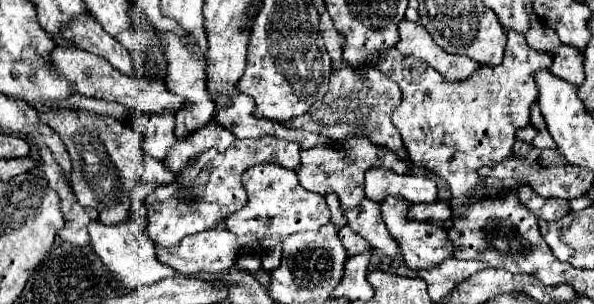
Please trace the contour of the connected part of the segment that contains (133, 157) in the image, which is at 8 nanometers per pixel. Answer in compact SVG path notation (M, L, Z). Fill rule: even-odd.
M85 109L75 111L39 111L39 121L47 123L65 143L71 157L69 183L83 207L99 211L99 221L105 225L121 223L129 217L131 191L143 173L143 137L135 127L107 115L97 115Z

